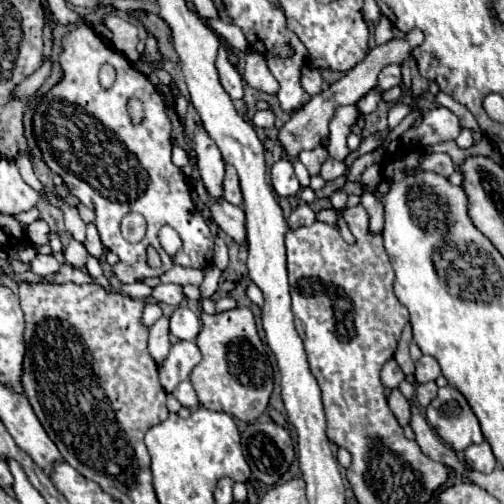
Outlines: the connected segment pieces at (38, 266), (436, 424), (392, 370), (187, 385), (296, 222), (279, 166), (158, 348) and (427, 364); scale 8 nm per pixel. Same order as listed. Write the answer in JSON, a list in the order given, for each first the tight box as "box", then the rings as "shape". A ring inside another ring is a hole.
[{"box":[30,255,60,277],"shape":[[[36,255],[36,259],[30,263],[30,271],[40,277],[50,277],[58,273],[60,263],[52,255]]]},{"box":[426,385,484,453],"shape":[[[452,385],[438,389],[438,397],[426,407],[426,421],[456,453],[484,441],[466,397]]]},{"box":[382,357,404,389],"shape":[[[392,357],[392,359],[386,361],[386,365],[384,365],[384,369],[382,369],[382,383],[384,383],[388,389],[392,389],[392,387],[398,387],[400,381],[404,381],[404,373],[402,373],[400,365],[396,363],[396,359]]]},{"box":[172,381,198,409],"shape":[[[182,381],[174,391],[172,395],[180,401],[182,407],[188,407],[188,409],[196,409],[198,407],[198,397],[196,397],[196,391],[192,387],[190,381]]]},{"box":[288,203,316,229],"shape":[[[300,203],[288,217],[288,225],[294,229],[294,227],[300,227],[300,225],[312,225],[316,221],[316,213],[310,209],[310,205],[306,203]]]},{"box":[270,159,300,197],"shape":[[[280,159],[272,165],[270,169],[270,183],[274,187],[274,191],[282,197],[292,197],[300,191],[300,183],[296,181],[294,175],[294,167],[290,159]]]},{"box":[148,317,170,363],"shape":[[[160,317],[150,327],[150,339],[148,339],[148,351],[150,355],[160,363],[170,349],[170,329],[168,329],[168,317]]]},{"box":[416,355,440,383],"shape":[[[422,355],[416,361],[416,381],[418,383],[428,383],[428,381],[434,381],[436,377],[440,377],[438,361],[430,355]]]}]

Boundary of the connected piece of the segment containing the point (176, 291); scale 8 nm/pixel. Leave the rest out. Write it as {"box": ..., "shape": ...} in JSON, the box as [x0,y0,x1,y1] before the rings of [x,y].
{"box":[152,285,182,305],"shape":[[[158,285],[152,289],[152,297],[158,303],[168,303],[168,305],[178,305],[182,301],[182,287],[180,285]]]}

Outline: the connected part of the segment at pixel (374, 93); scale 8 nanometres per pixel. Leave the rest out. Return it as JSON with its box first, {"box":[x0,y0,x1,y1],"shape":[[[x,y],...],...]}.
{"box":[358,87,382,113],"shape":[[[372,87],[372,89],[358,101],[358,109],[360,109],[362,113],[374,111],[374,107],[378,107],[380,101],[382,101],[382,99],[380,99],[380,89],[378,89],[378,87]]]}

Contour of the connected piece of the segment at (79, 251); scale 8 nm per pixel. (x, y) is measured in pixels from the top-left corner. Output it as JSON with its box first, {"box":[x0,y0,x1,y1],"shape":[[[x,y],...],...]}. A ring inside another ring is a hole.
{"box":[64,241,86,267],"shape":[[[70,241],[68,243],[68,247],[66,247],[66,251],[64,251],[64,257],[66,257],[66,263],[68,265],[72,265],[72,267],[84,267],[86,265],[86,249],[84,249],[84,245],[82,243],[78,243],[78,241]]]}

